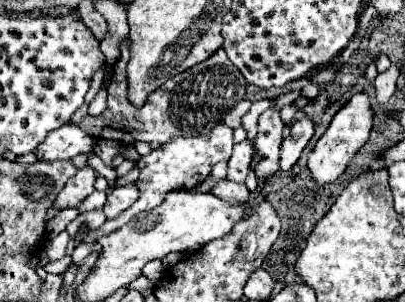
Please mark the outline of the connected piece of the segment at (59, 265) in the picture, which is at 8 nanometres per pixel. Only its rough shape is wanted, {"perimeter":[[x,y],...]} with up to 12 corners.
{"perimeter":[[71,256],[48,263],[44,269],[49,274],[63,274],[71,265]]}

